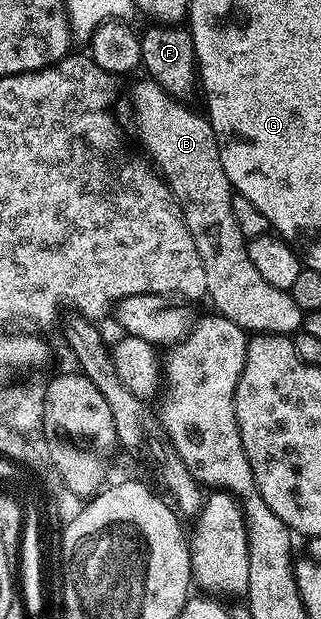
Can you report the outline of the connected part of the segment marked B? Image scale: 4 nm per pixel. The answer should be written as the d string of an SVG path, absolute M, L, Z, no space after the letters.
M142 79L142 82L134 89L134 121L138 124L138 137L143 145L141 148L170 184L170 190L174 192L175 197L178 198L178 204L182 206L188 231L204 263L204 276L208 278L206 297L214 304L213 312L217 316L232 319L232 323L236 323L242 329L254 333L293 335L302 329L304 310L296 303L296 299L292 299L289 291L272 287L272 283L267 283L256 272L252 259L248 259L247 239L240 233L240 227L232 213L232 199L235 192L230 188L228 175L224 175L224 163L220 163L220 147L210 126L209 116L201 112L198 114L196 110L190 108L194 107L168 95L155 81Z

